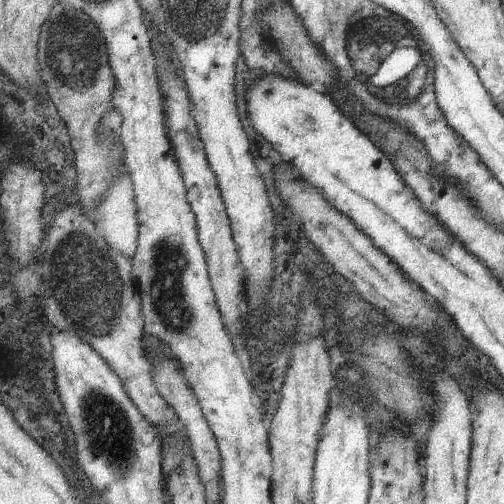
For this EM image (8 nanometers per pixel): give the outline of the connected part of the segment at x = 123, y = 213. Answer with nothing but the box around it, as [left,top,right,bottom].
[93,178,141,256]

